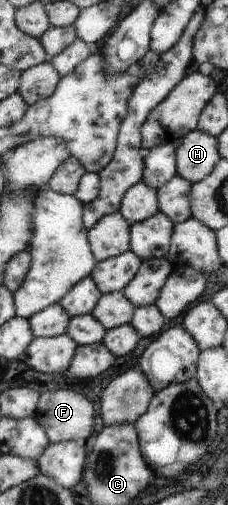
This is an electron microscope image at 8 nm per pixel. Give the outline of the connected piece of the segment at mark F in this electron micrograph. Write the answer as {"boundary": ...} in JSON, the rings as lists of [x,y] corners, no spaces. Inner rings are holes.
{"boundary":[[[59,389],[42,394],[36,419],[48,430],[52,443],[87,440],[95,432],[95,406],[87,396],[70,389]]]}

